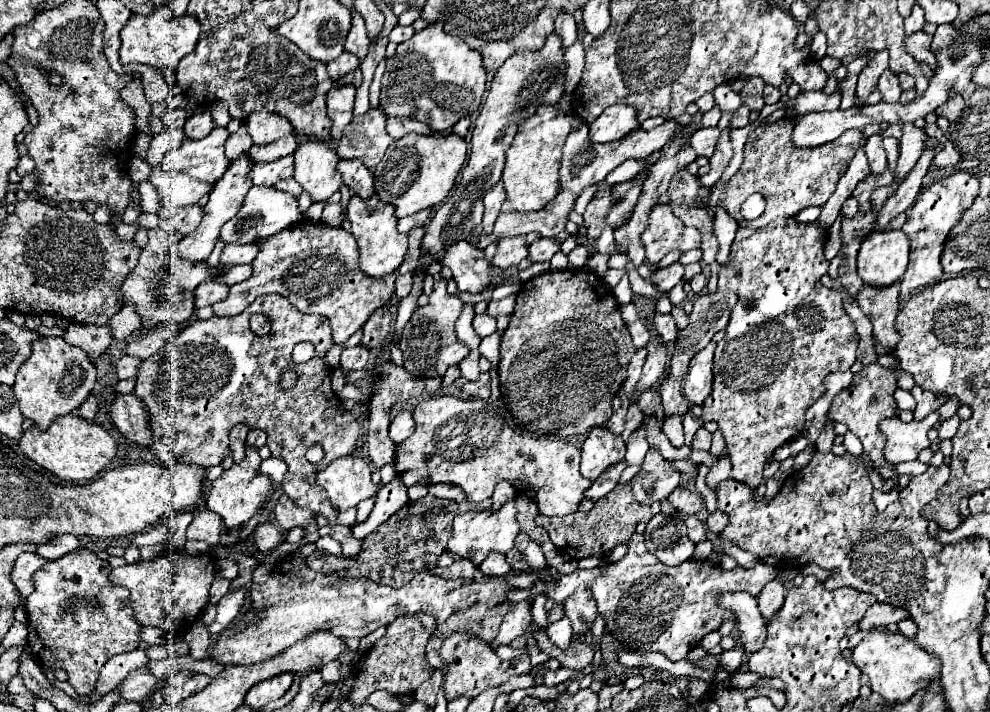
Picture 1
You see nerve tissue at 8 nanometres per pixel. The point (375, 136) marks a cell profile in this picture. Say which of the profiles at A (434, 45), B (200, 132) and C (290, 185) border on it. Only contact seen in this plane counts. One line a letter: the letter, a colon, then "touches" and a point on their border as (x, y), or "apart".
A: touches (383, 111)
B: apart
C: apart

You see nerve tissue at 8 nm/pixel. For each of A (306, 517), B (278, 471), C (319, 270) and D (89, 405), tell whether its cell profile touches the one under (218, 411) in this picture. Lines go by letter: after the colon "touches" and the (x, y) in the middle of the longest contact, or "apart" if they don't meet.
A: touches (297, 505)
B: touches (285, 464)
C: touches (291, 304)
D: apart

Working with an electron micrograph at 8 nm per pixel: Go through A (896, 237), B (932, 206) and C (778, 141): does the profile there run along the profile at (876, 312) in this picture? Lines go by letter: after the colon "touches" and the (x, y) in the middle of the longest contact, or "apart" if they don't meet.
A: touches (881, 287)
B: touches (899, 291)
C: apart

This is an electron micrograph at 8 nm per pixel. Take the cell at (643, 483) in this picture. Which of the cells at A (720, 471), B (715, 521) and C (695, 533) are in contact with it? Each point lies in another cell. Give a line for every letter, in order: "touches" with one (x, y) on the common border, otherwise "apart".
A: apart
B: apart
C: apart

